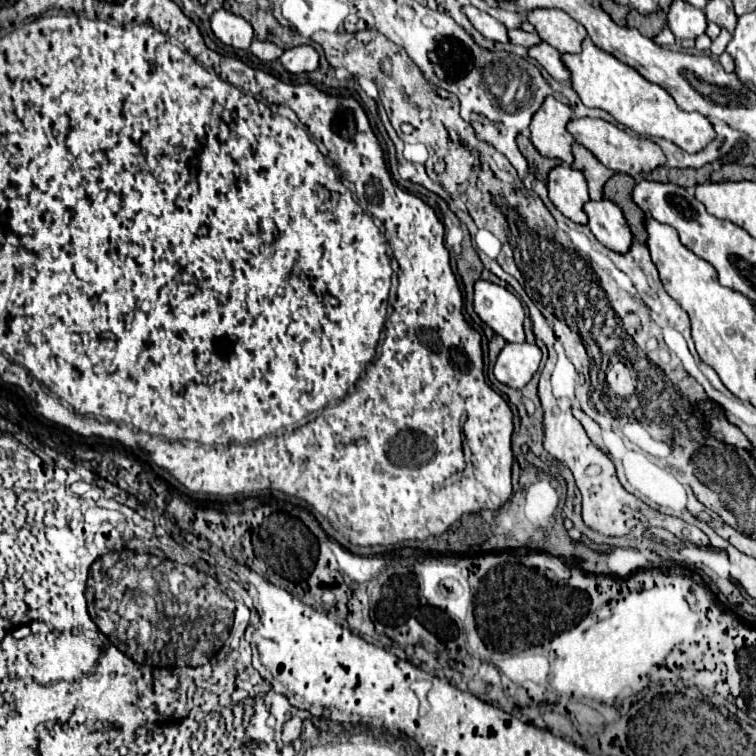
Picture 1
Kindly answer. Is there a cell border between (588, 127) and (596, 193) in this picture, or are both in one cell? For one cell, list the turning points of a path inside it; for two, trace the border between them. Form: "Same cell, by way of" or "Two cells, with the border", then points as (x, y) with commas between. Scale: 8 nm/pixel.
Two cells, with the border (574, 141), (585, 146), (589, 152), (595, 155), (599, 162), (602, 162), (607, 168), (614, 170), (616, 173)

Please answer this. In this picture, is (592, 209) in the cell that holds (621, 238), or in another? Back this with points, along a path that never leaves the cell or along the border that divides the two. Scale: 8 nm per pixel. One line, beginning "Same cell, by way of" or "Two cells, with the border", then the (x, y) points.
Same cell, by way of (612, 230)

